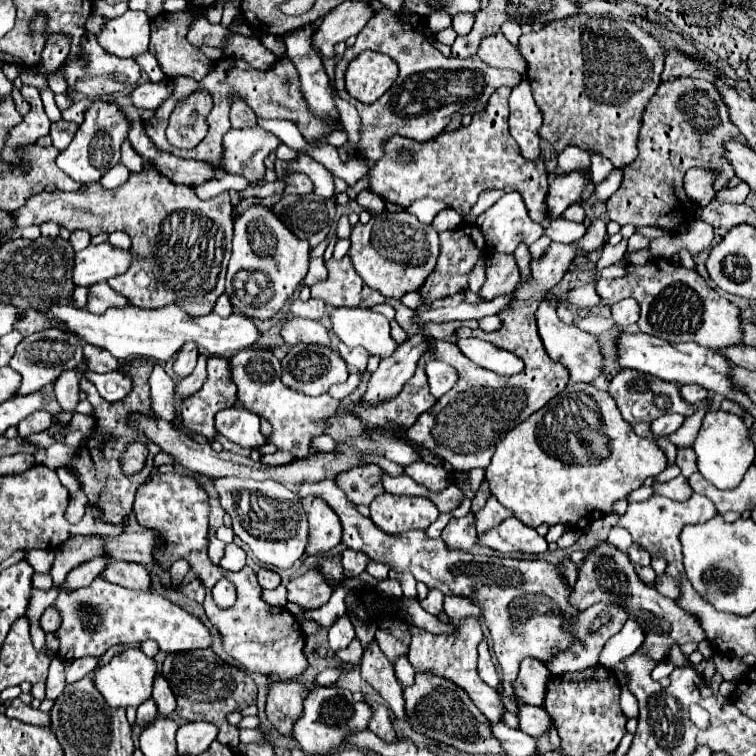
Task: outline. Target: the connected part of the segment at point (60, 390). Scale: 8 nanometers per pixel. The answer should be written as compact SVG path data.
M64 371L54 381L54 393L58 397L58 403L62 409L74 413L74 407L78 403L78 373L76 371Z

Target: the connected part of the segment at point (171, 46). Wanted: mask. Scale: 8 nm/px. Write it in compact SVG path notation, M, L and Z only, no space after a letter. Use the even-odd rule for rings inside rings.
M176 11L176 13L162 13L152 19L148 51L158 59L160 69L164 71L166 77L180 77L182 75L182 77L192 77L196 81L202 81L212 67L212 61L206 59L204 53L198 47L190 45L186 39L188 25L192 25L192 17L194 17L192 11Z

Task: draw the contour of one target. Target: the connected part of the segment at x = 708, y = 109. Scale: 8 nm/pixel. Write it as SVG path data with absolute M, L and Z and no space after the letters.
M682 77L660 83L644 111L638 135L638 157L632 165L624 167L620 189L606 201L610 221L620 225L632 223L660 227L666 231L680 229L686 213L692 213L694 209L692 201L678 193L684 191L684 173L693 167L715 170L715 165L718 165L721 175L716 179L714 188L721 190L735 176L732 166L724 158L724 141L730 139L744 141L736 125L732 125L718 89L710 81Z

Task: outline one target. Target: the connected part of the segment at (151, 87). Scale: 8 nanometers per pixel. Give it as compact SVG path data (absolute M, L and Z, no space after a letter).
M162 79L158 83L144 83L136 87L130 95L134 107L138 109L156 109L162 101L166 101L174 91L172 79Z

